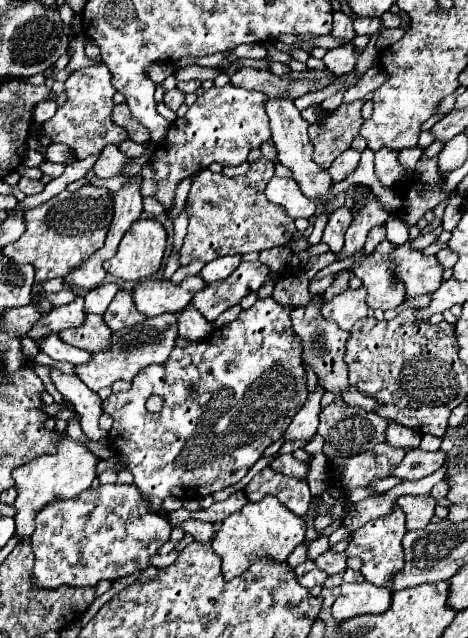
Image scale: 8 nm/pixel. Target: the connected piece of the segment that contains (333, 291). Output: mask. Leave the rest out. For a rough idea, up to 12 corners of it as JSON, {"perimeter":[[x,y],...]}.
{"perimeter":[[342,270],[334,284],[324,292],[324,302],[348,290],[350,272]]}

